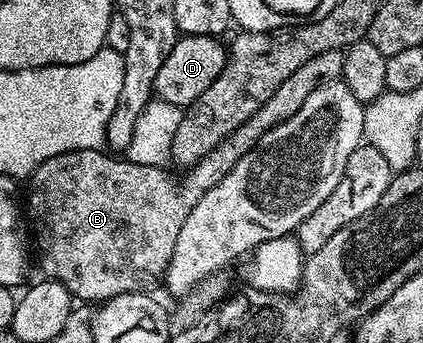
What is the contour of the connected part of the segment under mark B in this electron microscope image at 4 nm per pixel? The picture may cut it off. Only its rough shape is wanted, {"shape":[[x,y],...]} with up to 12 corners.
{"shape":[[320,51],[173,177],[52,155],[26,205],[47,278],[93,303],[163,280],[184,219],[327,81]]}

